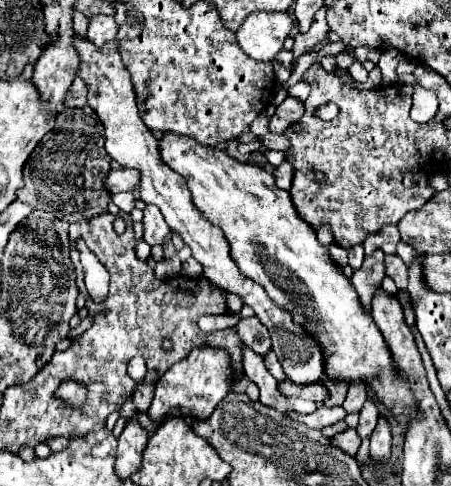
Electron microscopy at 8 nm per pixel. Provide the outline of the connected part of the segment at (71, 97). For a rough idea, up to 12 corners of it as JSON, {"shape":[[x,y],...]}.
{"shape":[[80,78],[72,82],[66,94],[66,108],[86,106],[86,86]]}

